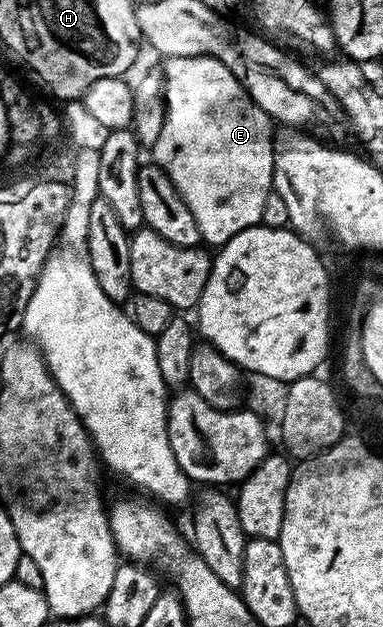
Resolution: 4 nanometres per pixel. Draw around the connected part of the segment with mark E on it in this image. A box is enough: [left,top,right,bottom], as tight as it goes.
[153,57,273,248]

